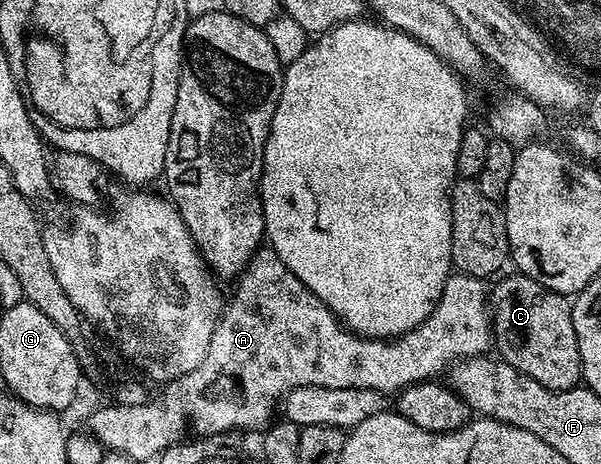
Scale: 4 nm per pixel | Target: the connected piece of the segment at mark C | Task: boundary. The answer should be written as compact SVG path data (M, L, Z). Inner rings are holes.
M513 274L507 279L499 278L494 291L492 287L492 331L497 339L496 351L498 347L497 354L501 361L508 366L514 366L520 373L532 377L545 389L564 391L579 386L582 378L582 362L580 345L576 341L576 329L572 325L571 300L565 295L549 291L524 274Z

